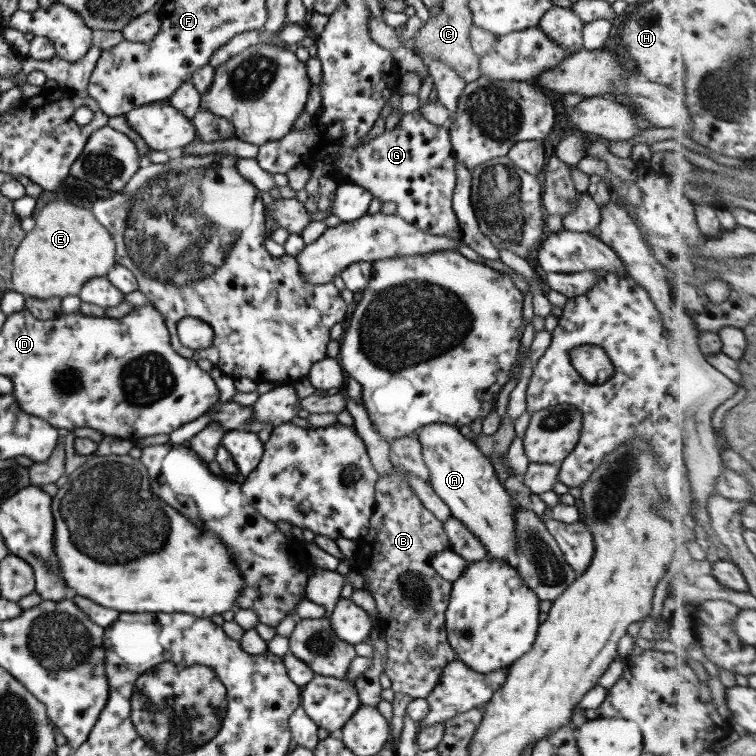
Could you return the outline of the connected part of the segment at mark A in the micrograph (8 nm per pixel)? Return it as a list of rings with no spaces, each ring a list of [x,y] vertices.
[[[433,423],[417,429],[417,441],[421,445],[421,459],[429,470],[427,481],[433,492],[448,506],[450,516],[459,520],[485,548],[488,559],[495,559],[495,562],[514,566],[514,559],[517,555],[517,537],[515,537],[515,501],[499,484],[499,480],[487,460],[477,446],[470,439],[463,437],[458,429],[447,424]]]

